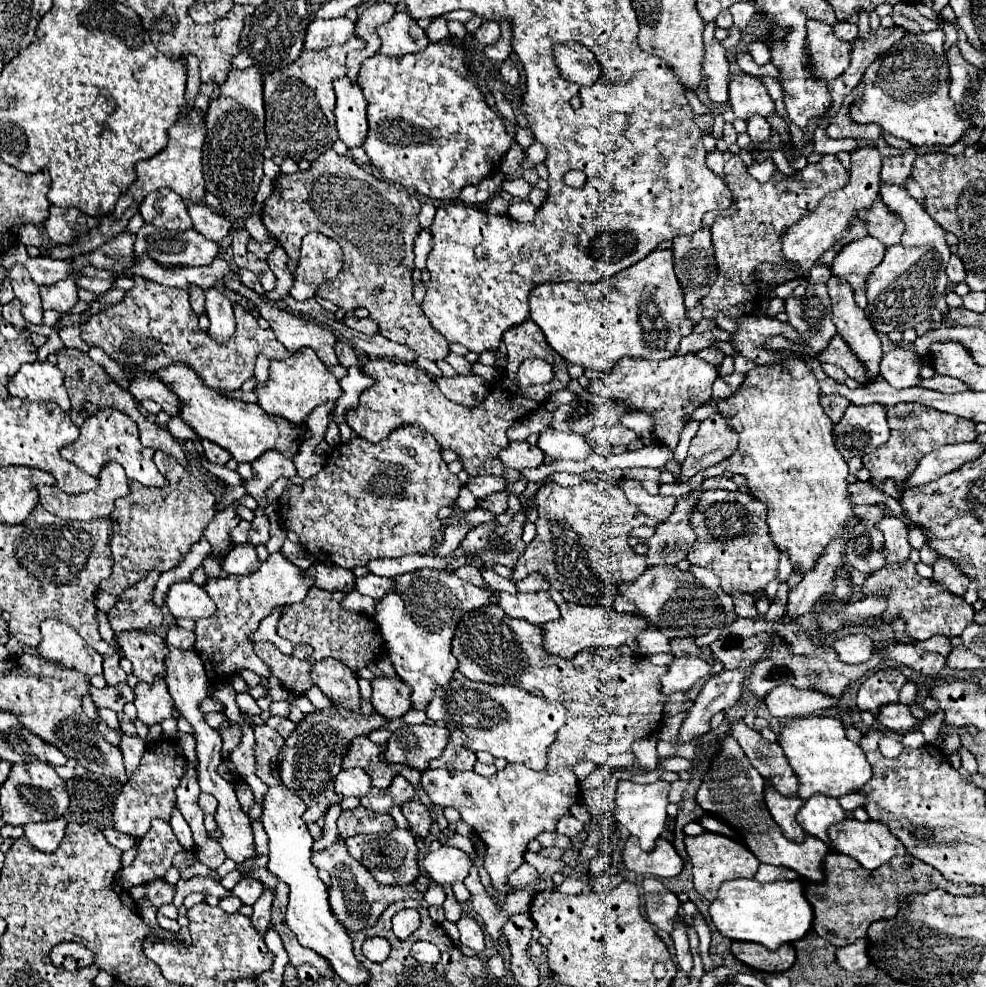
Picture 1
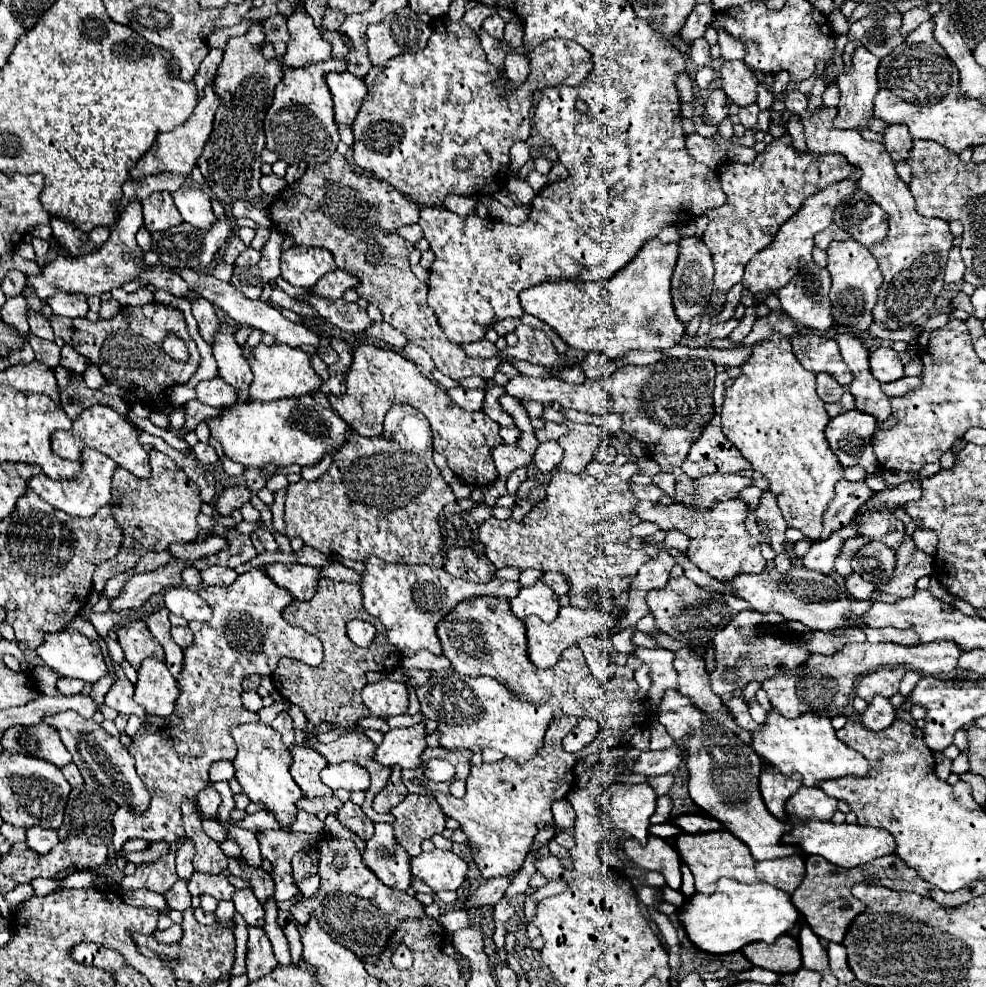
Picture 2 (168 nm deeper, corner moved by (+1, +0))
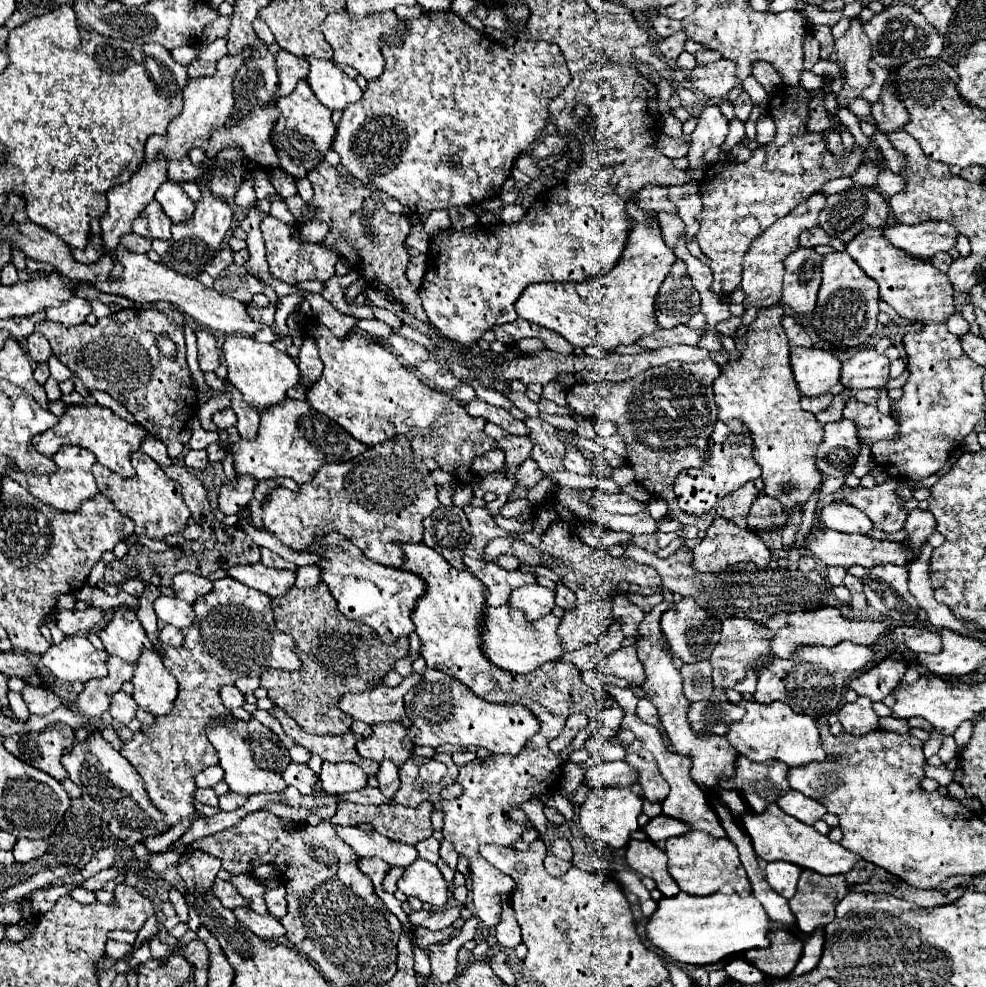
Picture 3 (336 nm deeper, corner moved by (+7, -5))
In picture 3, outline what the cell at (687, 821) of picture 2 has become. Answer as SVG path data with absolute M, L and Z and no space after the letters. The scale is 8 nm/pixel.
M657 815L643 827L643 831L649 837L649 841L655 843L655 841L661 841L661 839L669 839L669 837L677 837L681 833L687 833L689 827L685 823L679 823L677 819Z

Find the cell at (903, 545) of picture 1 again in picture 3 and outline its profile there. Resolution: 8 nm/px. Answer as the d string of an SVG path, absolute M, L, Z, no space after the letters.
M843 501L825 505L821 511L821 523L827 529L835 529L841 533L867 533L873 529L871 519L863 511Z

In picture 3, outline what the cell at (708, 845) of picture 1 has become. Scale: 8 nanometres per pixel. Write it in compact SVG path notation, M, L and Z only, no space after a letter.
M687 831L685 835L671 837L665 841L665 853L667 853L667 869L681 891L691 895L709 895L719 891L725 883L731 883L733 889L747 897L751 895L751 883L747 879L747 873L739 861L737 847L729 839L711 839L711 835L703 831Z

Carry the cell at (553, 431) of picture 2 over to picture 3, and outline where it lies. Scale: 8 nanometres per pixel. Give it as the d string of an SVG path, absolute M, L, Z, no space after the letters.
M505 435L503 439L497 441L497 449L501 449L505 453L505 463L509 465L509 471L511 471L529 457L531 439L519 437L519 435Z

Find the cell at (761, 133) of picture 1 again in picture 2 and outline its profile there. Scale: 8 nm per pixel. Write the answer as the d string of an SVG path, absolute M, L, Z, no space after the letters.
M753 104L753 106L747 106L747 108L741 108L739 110L739 122L747 128L747 130L753 130L755 126L757 126L757 116L759 116L759 108L757 108L757 104Z

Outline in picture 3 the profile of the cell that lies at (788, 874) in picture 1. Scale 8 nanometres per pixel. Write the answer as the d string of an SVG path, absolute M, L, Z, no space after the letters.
M773 861L765 867L765 879L771 885L771 889L785 899L791 899L797 889L797 881L801 875L801 867L791 865L787 861Z

